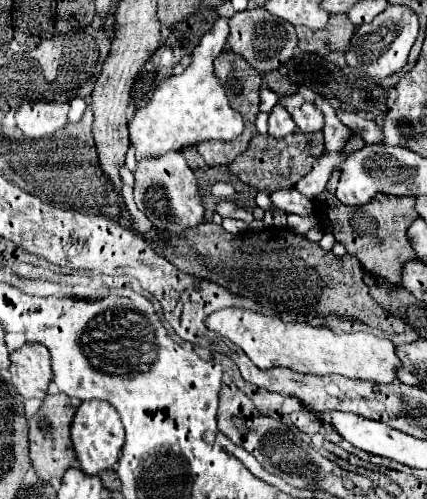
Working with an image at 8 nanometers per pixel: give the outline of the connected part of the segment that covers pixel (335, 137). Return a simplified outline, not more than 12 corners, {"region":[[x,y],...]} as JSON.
{"region":[[327,99],[314,103],[323,112],[324,154],[342,150],[355,134],[338,120]]}

